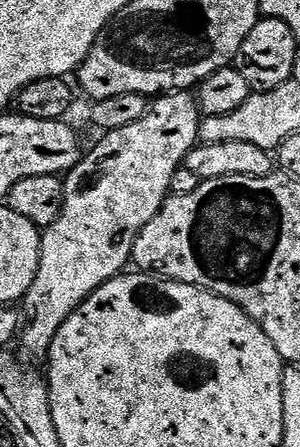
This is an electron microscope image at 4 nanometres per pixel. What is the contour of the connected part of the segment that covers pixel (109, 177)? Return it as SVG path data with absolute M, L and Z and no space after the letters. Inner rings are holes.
M191 90L174 91L151 100L148 112L122 129L101 134L96 148L85 154L74 170L63 176L64 204L54 225L43 228L40 237L38 273L22 300L23 327L18 336L32 355L47 356L58 329L106 281L125 270L132 263L134 241L138 233L154 221L172 189L174 173L184 158L200 143L202 112Z

